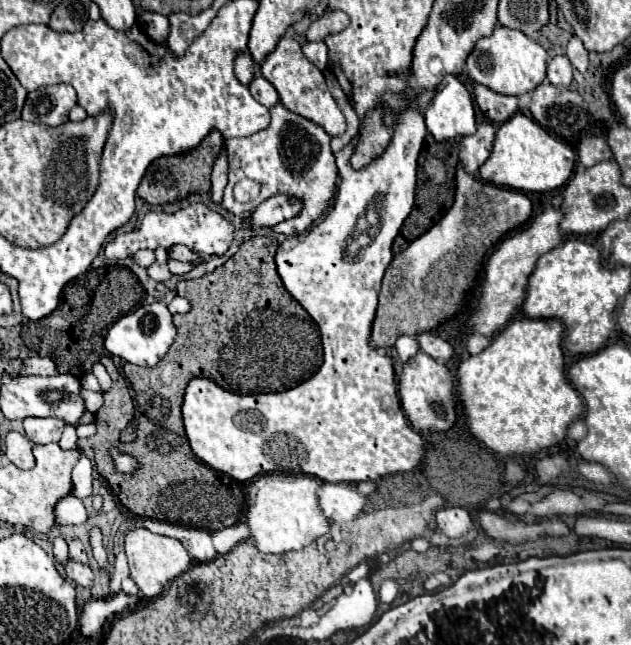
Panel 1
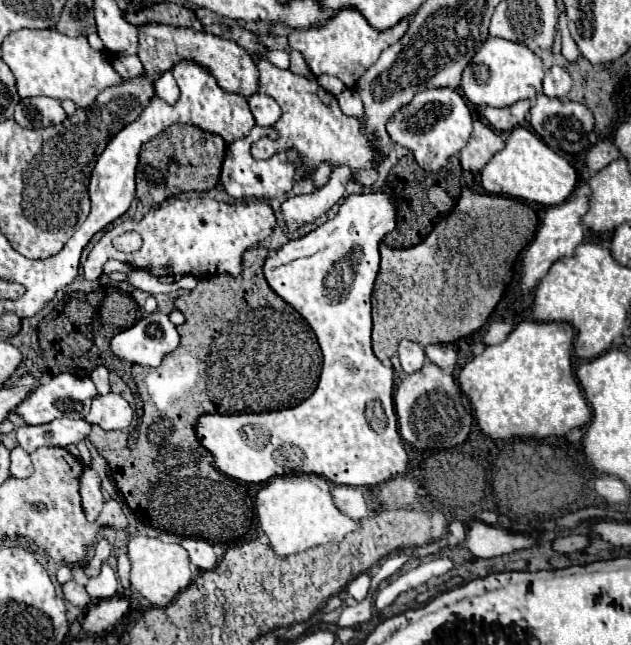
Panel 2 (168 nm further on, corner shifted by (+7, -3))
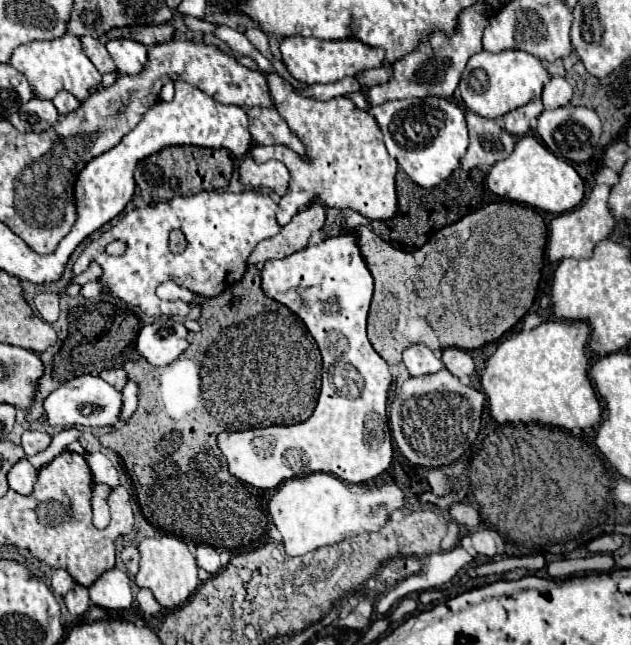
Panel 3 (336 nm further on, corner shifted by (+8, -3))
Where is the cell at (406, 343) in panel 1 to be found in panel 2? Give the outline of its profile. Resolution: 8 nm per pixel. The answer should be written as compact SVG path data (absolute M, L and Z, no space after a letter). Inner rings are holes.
M400 341L398 357L400 357L402 369L404 369L406 373L420 371L420 369L428 363L428 357L426 357L424 347L418 345L418 343L412 343L412 341Z

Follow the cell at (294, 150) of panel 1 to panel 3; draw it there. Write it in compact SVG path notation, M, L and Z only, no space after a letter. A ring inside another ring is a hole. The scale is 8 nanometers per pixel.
M251 141L247 155L239 163L239 183L247 189L267 187L275 191L277 195L285 195L289 185L289 171L281 161L267 161L267 163L255 163L251 157L251 147L255 147L255 141Z

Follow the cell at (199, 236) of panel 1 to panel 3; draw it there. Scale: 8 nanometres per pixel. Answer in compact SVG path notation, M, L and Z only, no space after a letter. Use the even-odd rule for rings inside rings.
M199 191L187 197L175 197L155 207L147 205L125 213L111 229L107 229L99 239L91 241L81 257L75 261L73 271L81 275L91 261L97 261L103 267L101 281L109 285L109 293L151 317L161 315L187 315L189 305L183 301L161 301L155 295L155 289L163 281L175 281L181 287L197 295L217 295L223 283L223 291L233 287L247 269L247 257L253 247L277 235L281 229L277 221L277 203L261 191L241 191L241 193L217 193L217 191ZM181 229L187 237L187 247L183 253L171 253L169 233ZM121 239L127 243L127 251L121 257L109 257L105 245L109 241Z

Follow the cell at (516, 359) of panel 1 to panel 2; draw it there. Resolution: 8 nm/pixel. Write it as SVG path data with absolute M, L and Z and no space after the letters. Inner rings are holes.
M524 321L520 323L506 341L490 345L474 361L466 363L460 371L460 387L470 397L474 415L482 433L492 439L512 439L512 437L562 437L576 427L590 423L592 413L584 399L584 393L572 373L572 341L574 327L570 323L540 323Z

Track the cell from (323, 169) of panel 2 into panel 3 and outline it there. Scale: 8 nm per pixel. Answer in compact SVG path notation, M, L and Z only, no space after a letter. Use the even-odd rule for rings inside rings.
M313 199L275 237L257 243L257 247L249 255L249 263L261 265L269 259L281 259L303 249L309 243L309 237L321 231L323 223L325 223L325 207L321 205L319 199Z

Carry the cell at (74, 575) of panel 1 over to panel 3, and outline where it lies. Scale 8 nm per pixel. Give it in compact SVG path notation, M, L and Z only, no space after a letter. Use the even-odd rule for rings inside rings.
M75 585L75 589L71 589L65 595L65 605L69 609L69 613L73 615L83 615L89 609L89 593L83 585Z

